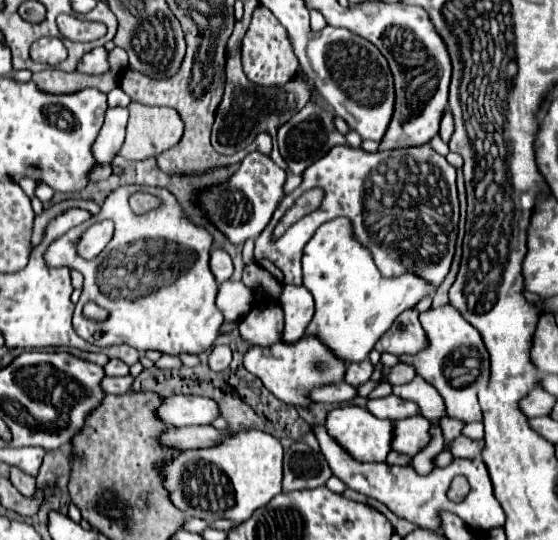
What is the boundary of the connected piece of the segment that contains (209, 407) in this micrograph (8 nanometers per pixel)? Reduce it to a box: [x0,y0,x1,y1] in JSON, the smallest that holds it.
[158,394,220,428]

